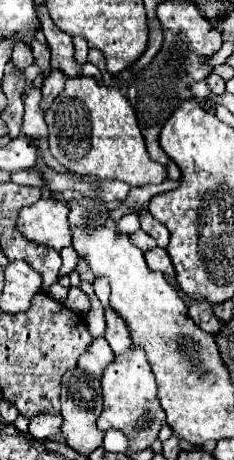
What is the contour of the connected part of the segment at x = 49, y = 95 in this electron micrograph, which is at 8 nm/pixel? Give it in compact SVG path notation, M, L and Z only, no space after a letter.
M52 69L50 77L42 85L42 101L40 101L40 109L42 111L48 111L50 109L52 101L56 99L56 95L64 89L64 81L66 81L64 73L58 71L58 69Z

